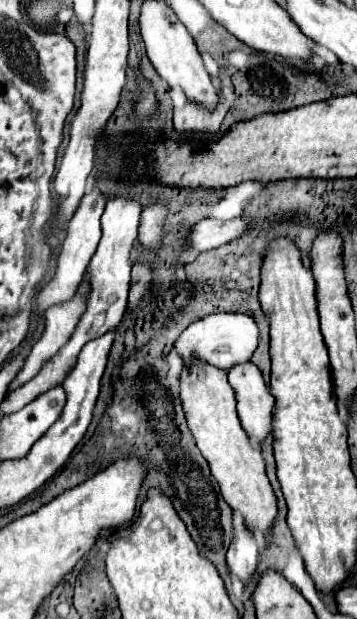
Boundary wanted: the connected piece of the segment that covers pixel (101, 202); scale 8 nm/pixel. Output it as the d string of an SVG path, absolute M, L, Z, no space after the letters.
M93 183L89 187L89 191L83 195L73 219L69 221L69 229L67 229L67 239L63 243L63 249L57 257L57 273L55 277L43 287L43 291L37 295L37 313L41 315L41 321L39 321L39 327L37 331L41 333L43 329L43 313L45 309L49 309L49 305L55 305L55 303L61 303L61 301L67 301L73 297L89 261L91 261L91 255L95 253L97 245L99 245L99 239L101 239L101 215L105 211L105 203L107 203L107 195L99 189L97 183Z

